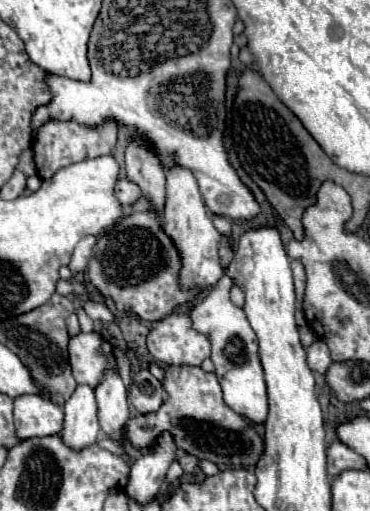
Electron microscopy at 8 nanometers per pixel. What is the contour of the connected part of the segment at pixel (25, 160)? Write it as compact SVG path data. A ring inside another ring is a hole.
M27 147L27 149L23 151L23 155L21 155L19 163L17 163L17 169L19 169L19 171L23 171L27 177L37 175L37 169L35 169L35 159L33 159L33 149L31 149L31 147Z

